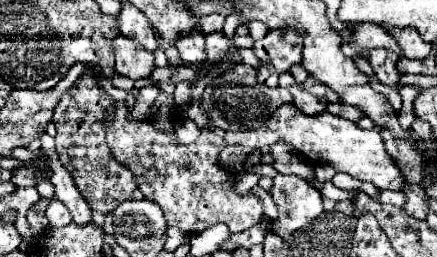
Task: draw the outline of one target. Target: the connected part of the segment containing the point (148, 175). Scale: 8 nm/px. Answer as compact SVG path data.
M113 100L113 114L109 114L109 130L105 132L105 142L111 148L113 158L121 166L129 166L129 170L133 170L133 176L137 178L137 188L143 192L143 196L147 200L159 204L159 208L163 210L163 214L167 218L167 226L177 226L187 234L199 234L205 228L209 228L217 222L223 222L223 224L227 224L231 234L237 234L265 218L263 204L257 196L253 196L251 192L239 194L235 190L235 176L229 170L225 170L225 166L219 160L219 152L227 146L227 142L221 136L213 134L211 130L201 130L199 138L191 144L181 144L181 142L169 138L167 134L163 134L161 130L157 130L153 126L153 120L149 120L149 118L143 122L135 120L131 116L127 102Z

